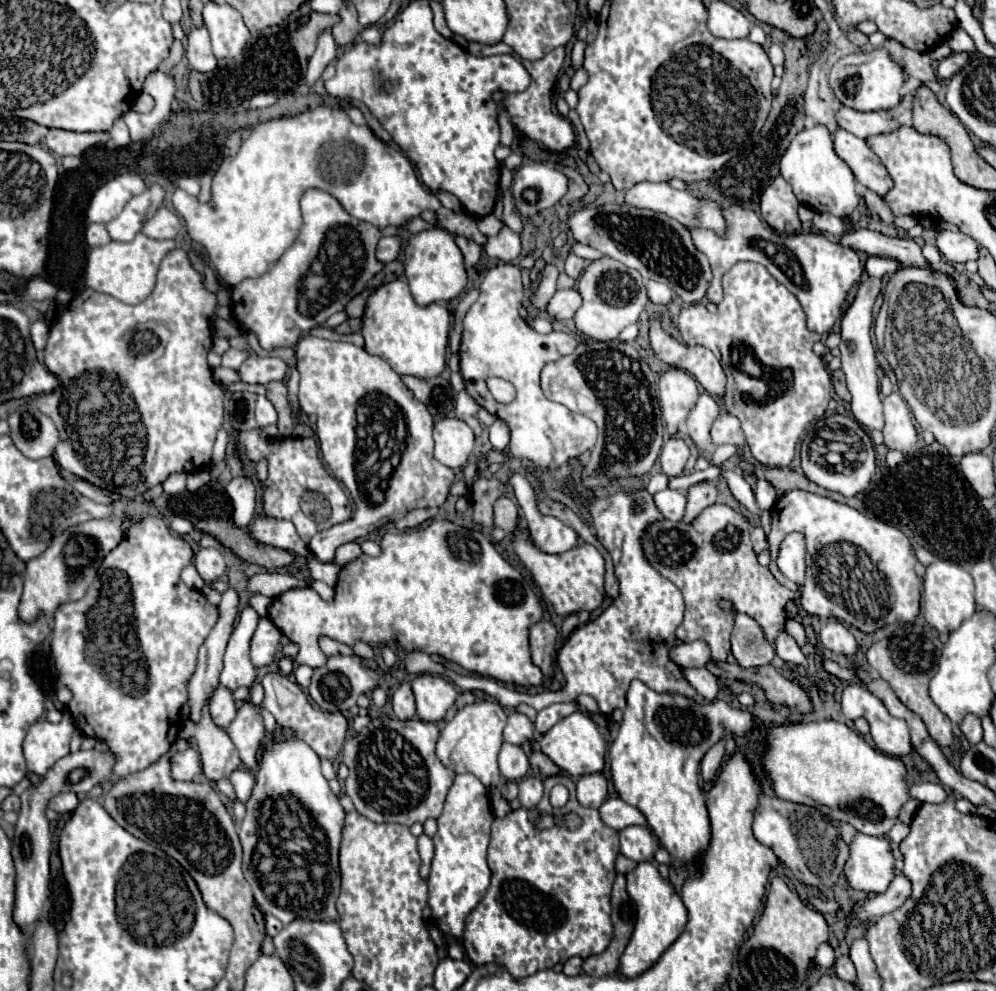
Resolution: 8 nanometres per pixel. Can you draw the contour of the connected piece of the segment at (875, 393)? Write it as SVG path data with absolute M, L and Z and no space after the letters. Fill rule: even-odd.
M863 278L859 282L855 300L851 306L845 310L841 318L841 370L845 372L847 378L847 388L853 396L851 400L851 412L855 420L867 428L867 430L881 430L883 428L883 408L881 408L881 398L879 398L879 380L877 380L877 360L875 360L875 348L871 344L871 326L873 326L873 304L877 294L881 292L881 278Z

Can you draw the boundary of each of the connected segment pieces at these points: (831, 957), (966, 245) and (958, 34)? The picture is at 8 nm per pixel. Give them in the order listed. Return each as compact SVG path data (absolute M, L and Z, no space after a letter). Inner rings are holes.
M823 944L823 946L819 946L819 950L817 950L817 956L815 956L815 964L817 964L819 968L825 968L825 970L829 970L829 968L833 966L833 962L835 962L835 952L833 952L833 948L831 948L829 944Z
M939 230L935 234L935 246L949 262L975 260L979 248L979 244L971 236L961 232L951 232L951 230Z
M955 28L955 30L949 34L947 44L951 46L953 52L975 52L975 44L973 44L971 36L969 36L963 28Z

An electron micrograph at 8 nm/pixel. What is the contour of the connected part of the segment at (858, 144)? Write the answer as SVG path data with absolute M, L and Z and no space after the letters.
M837 130L833 142L837 156L853 170L857 182L863 184L867 190L875 192L877 196L885 198L885 194L893 188L893 180L877 154L865 144L865 140L845 130Z

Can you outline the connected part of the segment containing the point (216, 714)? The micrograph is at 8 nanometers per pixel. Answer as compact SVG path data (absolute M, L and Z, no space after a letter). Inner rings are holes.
M219 686L215 690L211 704L209 704L209 714L211 714L211 720L219 728L227 728L233 722L233 718L237 714L237 706L235 706L231 690L227 690L225 686Z

